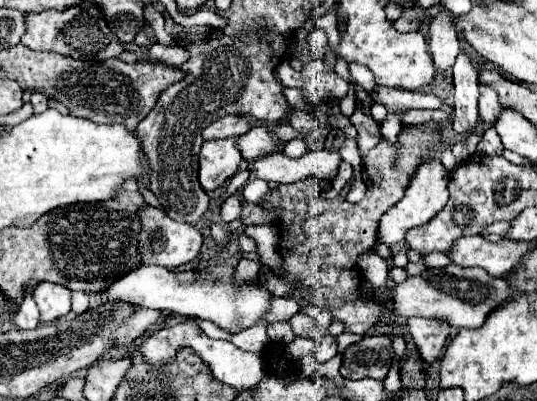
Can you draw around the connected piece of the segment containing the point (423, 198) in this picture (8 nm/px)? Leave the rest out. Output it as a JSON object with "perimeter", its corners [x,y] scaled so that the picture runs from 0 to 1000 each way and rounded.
{"perimeter":[[[808,392],[793,397],[793,406],[786,406],[778,416],[749,501],[741,501],[741,511],[734,511],[726,521],[726,531],[719,531],[711,541],[708,576],[704,576],[708,606],[719,606],[726,616],[752,606],[752,591],[764,571],[771,571],[778,561],[793,561],[793,551],[801,551],[808,536],[816,536],[834,501],[834,446],[838,446],[838,436],[831,431],[831,421],[823,416],[823,406],[816,397],[808,397]]]}

